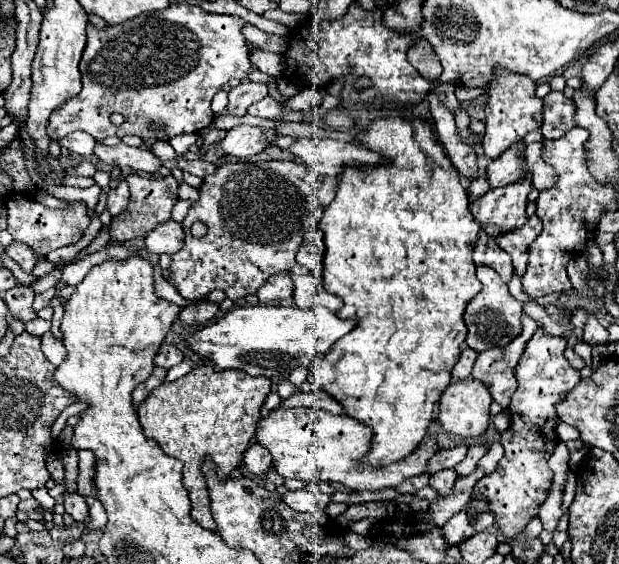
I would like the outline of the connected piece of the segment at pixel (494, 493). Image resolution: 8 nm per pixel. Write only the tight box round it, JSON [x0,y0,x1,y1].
[474,327,582,541]

